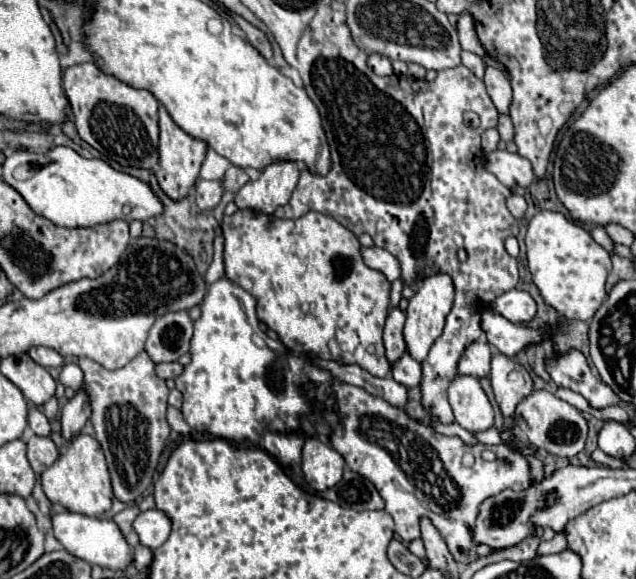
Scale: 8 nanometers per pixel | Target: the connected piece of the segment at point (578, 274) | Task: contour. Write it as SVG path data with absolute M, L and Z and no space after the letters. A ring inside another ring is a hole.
M539 212L527 226L527 258L533 282L549 306L567 318L591 323L595 310L604 302L605 280L611 272L611 254L597 246L591 234L559 212Z

